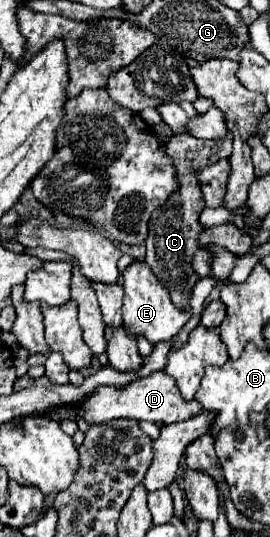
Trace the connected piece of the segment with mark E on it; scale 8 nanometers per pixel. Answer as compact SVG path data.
M135 262L125 268L123 272L123 288L125 288L125 300L123 300L123 326L133 334L133 338L145 336L151 344L171 340L179 334L179 330L189 322L191 312L179 310L171 298L165 286L155 278L151 268L145 262Z

